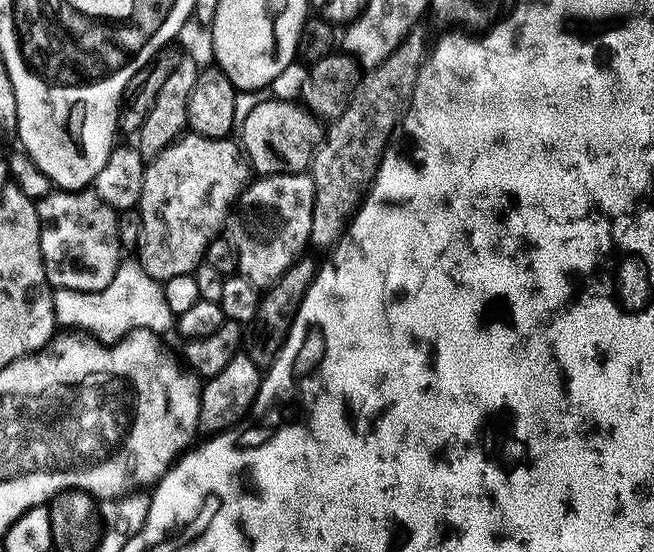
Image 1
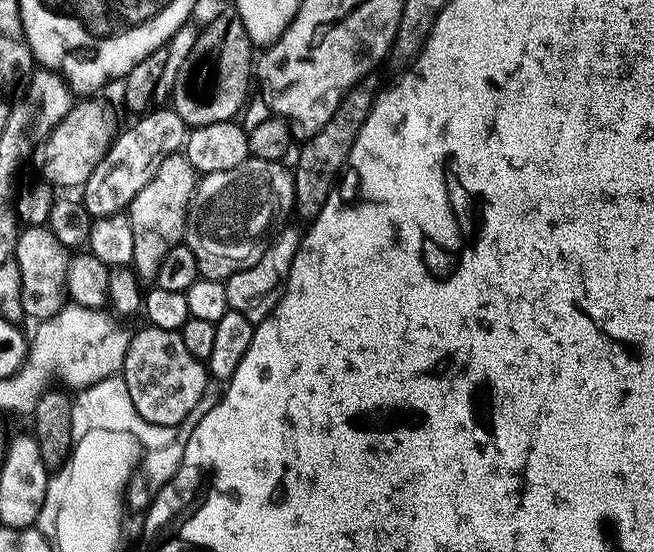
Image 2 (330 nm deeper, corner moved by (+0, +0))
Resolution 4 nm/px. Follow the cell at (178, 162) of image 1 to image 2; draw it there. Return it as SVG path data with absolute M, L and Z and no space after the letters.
M177 154L166 158L166 162L158 166L152 181L132 200L126 212L130 226L134 230L134 254L131 267L141 281L155 281L158 266L162 266L162 258L166 258L167 252L175 244L183 241L184 219L197 183L198 173L188 157Z

